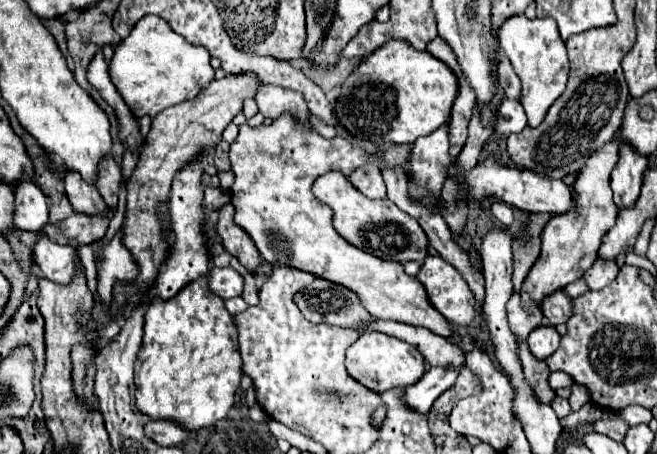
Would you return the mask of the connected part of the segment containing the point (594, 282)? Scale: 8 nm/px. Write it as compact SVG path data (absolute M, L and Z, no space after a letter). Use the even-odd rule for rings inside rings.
M598 258L590 270L584 272L584 280L588 282L590 290L600 290L606 284L610 284L620 270L620 264L616 260L604 260Z

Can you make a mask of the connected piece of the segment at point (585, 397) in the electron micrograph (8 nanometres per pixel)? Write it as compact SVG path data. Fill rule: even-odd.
M573 384L571 387L571 395L568 401L572 410L580 410L580 408L582 408L586 402L591 401L591 396L588 394L588 390L585 386Z

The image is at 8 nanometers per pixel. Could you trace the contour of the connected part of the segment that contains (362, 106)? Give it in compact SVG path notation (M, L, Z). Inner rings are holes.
M390 40L366 56L342 84L342 94L334 104L334 116L352 138L378 146L392 142L412 144L418 136L434 132L450 118L456 92L458 80L444 62L434 60L426 50L418 52L406 46L406 42Z

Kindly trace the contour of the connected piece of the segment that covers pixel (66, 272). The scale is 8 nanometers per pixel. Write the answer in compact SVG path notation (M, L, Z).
M42 236L32 246L32 260L36 264L36 270L40 276L50 278L58 284L72 282L76 274L76 250L72 246L64 246L58 242L52 242L48 236Z

